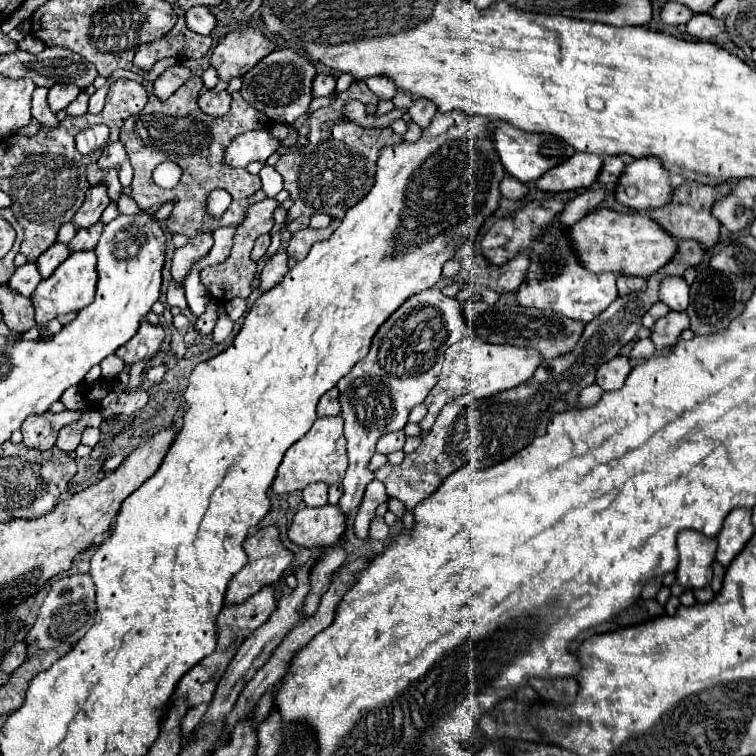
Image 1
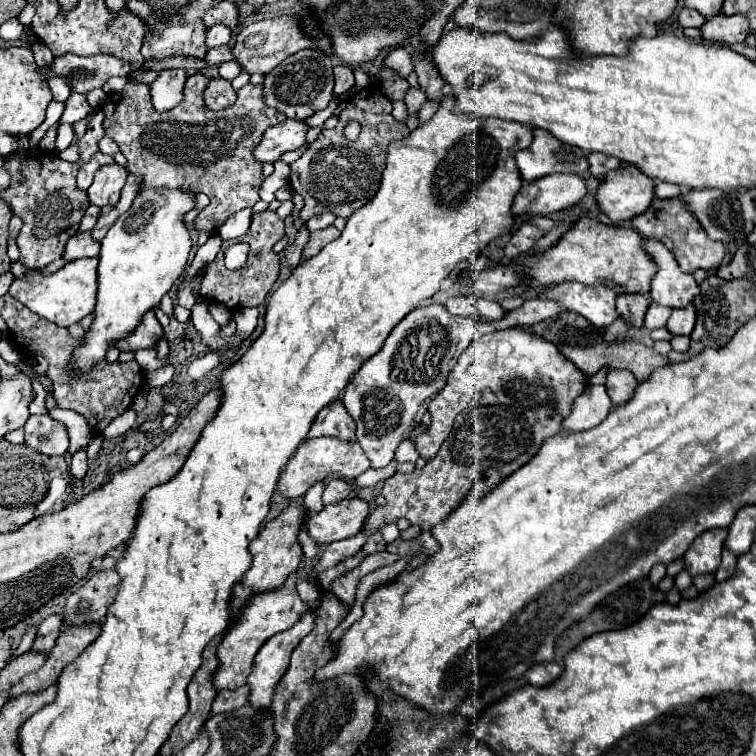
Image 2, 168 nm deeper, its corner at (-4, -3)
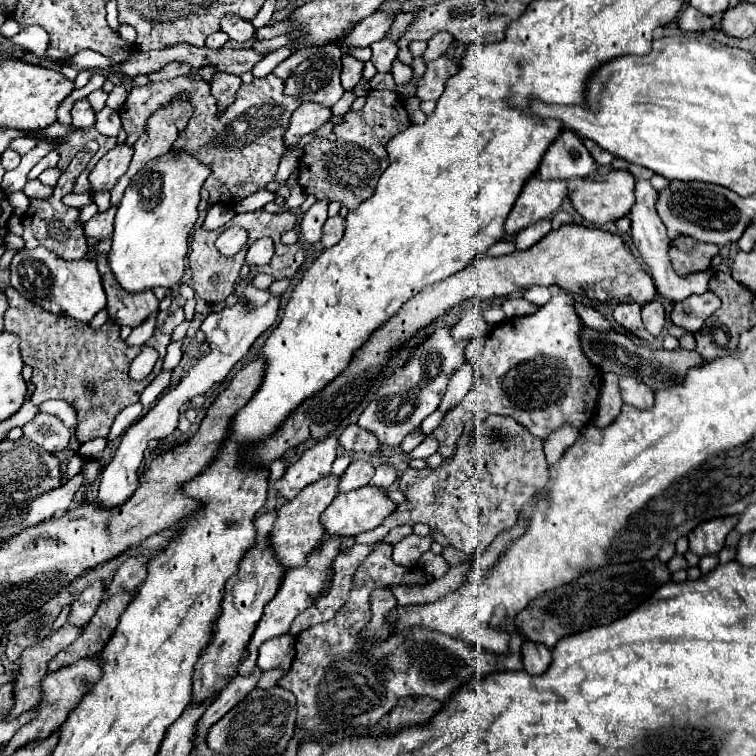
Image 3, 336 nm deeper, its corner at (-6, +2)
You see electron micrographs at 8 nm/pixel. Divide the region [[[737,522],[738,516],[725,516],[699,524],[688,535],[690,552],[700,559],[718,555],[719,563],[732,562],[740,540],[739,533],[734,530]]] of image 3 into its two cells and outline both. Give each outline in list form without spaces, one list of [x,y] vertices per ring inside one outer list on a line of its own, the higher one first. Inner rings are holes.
[[[725,516],[699,524],[688,535],[690,552],[700,559],[703,556],[718,555],[725,545],[726,537],[735,529],[737,522],[738,516]]]
[[[731,530],[726,537],[725,545],[718,554],[719,563],[732,562],[736,559],[737,547],[740,540],[740,535],[736,530]]]

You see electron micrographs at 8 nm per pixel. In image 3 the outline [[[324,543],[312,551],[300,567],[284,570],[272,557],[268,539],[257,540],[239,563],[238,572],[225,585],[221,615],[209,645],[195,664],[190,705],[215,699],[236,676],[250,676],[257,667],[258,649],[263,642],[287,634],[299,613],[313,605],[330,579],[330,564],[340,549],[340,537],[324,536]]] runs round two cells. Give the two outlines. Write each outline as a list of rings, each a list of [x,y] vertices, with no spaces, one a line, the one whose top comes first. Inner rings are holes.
[[[335,535],[324,536],[324,543],[317,547],[317,550],[312,551],[306,562],[300,567],[291,568],[284,572],[284,576],[280,579],[280,586],[271,601],[266,604],[262,616],[260,616],[259,623],[255,627],[255,632],[252,632],[251,639],[248,640],[246,646],[246,654],[238,667],[238,676],[250,676],[257,667],[258,649],[263,642],[287,634],[299,616],[299,613],[304,612],[306,609],[313,605],[313,602],[321,590],[325,588],[330,579],[330,564],[331,561],[337,556],[340,549],[340,537]]]
[[[268,539],[257,540],[239,563],[238,572],[225,585],[221,601],[221,615],[213,629],[209,645],[205,647],[195,664],[192,678],[192,701],[190,705],[202,705],[215,699],[227,684],[238,675],[238,667],[246,654],[248,640],[259,623],[266,604],[275,596],[285,570],[272,557]]]

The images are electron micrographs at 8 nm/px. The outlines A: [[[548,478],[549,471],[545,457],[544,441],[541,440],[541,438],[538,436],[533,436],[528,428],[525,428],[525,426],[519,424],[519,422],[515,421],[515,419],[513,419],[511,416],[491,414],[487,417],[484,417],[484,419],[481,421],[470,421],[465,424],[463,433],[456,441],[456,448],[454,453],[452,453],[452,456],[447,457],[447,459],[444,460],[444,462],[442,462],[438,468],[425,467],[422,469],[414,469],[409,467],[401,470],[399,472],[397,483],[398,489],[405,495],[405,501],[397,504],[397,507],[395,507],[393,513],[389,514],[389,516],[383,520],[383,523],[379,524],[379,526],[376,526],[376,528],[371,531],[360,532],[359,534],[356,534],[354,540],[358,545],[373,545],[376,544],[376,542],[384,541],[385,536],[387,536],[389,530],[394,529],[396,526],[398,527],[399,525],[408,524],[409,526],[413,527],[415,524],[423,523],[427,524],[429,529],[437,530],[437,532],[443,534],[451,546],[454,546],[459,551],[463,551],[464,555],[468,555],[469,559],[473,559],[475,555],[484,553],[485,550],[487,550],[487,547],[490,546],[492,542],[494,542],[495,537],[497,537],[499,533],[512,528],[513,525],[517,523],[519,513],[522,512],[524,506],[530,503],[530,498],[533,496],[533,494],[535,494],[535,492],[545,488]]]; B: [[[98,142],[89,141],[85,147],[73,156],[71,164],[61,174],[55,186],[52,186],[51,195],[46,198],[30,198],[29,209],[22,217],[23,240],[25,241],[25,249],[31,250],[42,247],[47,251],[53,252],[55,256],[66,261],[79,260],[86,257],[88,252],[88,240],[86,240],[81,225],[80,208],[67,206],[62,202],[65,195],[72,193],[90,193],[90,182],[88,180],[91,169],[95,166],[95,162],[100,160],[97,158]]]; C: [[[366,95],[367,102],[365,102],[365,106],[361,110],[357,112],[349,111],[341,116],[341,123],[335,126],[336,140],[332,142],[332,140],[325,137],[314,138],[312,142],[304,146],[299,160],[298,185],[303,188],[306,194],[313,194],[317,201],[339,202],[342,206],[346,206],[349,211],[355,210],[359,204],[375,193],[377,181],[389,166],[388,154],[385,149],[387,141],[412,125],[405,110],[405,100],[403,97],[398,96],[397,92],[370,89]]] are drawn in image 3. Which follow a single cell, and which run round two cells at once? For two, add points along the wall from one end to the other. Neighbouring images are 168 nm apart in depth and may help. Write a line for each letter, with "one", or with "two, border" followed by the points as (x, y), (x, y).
A: one
B: two, border (95, 154), (76, 177), (72, 192)
C: one

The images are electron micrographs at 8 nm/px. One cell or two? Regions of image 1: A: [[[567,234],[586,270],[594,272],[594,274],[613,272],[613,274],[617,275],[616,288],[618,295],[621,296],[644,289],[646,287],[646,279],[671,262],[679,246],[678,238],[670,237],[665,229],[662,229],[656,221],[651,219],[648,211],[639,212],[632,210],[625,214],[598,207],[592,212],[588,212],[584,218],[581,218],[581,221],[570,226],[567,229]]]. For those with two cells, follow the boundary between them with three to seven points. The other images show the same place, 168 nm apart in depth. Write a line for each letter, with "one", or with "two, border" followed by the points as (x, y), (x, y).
A: two, border (617, 275), (622, 273), (633, 276), (641, 275), (646, 278)

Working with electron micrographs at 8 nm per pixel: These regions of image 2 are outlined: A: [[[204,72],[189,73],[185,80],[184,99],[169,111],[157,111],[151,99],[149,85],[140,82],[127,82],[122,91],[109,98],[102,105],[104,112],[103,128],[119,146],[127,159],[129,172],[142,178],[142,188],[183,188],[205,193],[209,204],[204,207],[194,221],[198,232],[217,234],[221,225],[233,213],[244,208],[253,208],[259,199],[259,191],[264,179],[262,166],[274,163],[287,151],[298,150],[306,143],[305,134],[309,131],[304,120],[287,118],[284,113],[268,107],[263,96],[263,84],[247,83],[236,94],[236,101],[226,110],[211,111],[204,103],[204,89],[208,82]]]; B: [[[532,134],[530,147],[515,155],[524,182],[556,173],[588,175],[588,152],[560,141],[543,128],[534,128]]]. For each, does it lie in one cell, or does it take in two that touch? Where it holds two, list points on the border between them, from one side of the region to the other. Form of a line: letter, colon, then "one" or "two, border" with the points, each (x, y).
A: two, border (287, 118), (267, 128), (254, 147), (253, 155), (263, 163)
B: one

